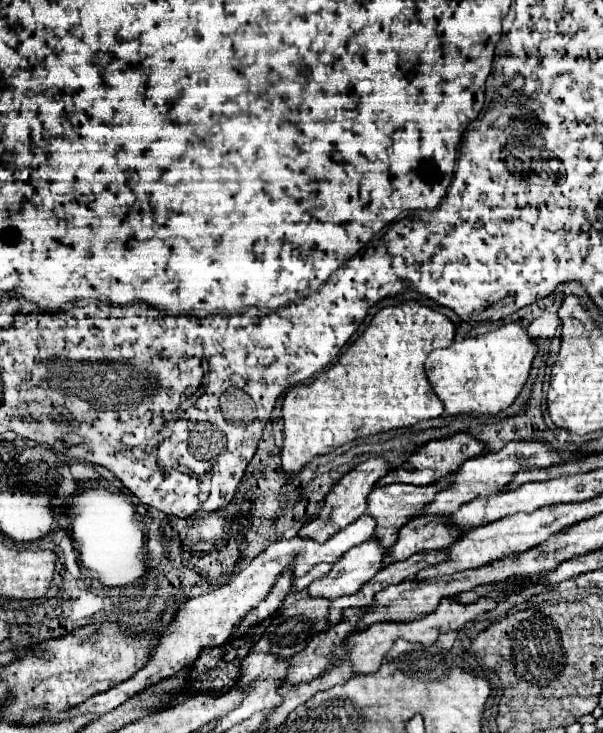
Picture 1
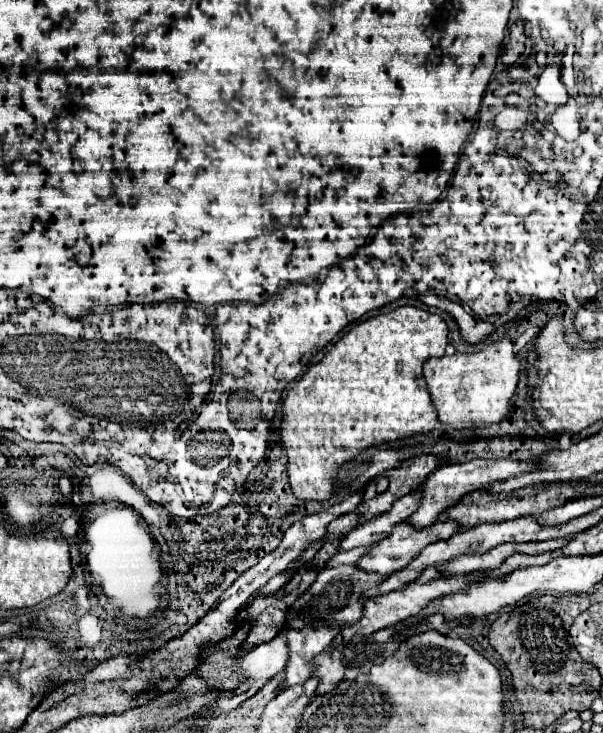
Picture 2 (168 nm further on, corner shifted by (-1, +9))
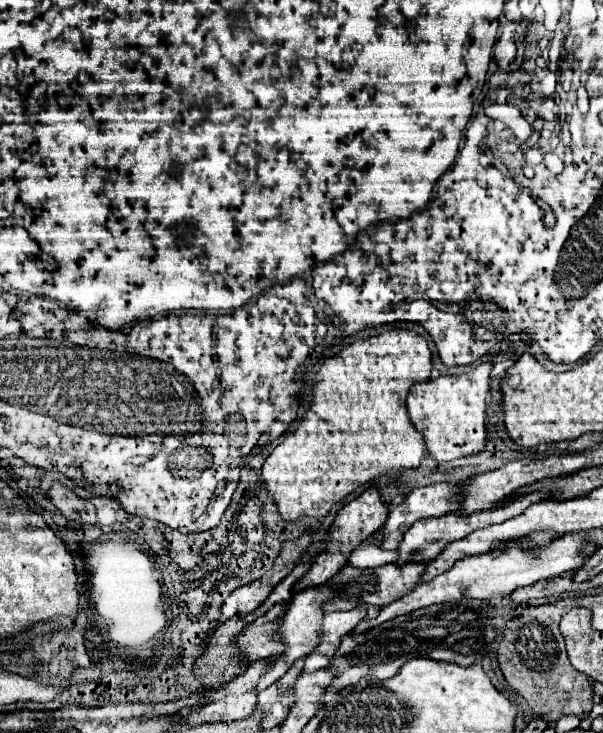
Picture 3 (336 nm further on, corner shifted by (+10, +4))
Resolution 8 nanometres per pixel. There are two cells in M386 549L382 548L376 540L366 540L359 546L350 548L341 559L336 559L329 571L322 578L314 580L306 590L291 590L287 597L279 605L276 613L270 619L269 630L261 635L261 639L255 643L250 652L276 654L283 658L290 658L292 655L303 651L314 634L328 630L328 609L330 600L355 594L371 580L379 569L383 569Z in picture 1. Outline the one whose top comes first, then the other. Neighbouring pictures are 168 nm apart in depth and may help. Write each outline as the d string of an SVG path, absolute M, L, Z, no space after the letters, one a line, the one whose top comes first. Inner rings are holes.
M366 540L359 546L350 548L349 551L345 552L341 559L336 559L336 562L332 564L331 571L329 571L322 578L314 580L309 584L306 589L306 593L310 598L326 598L326 600L333 600L339 598L339 596L345 596L355 594L366 584L368 580L371 580L379 569L383 569L384 556L386 549L382 548L376 540Z
M291 590L287 597L279 605L276 613L270 619L269 630L261 635L261 639L255 643L250 652L276 654L283 658L303 651L314 634L328 630L328 609L330 600L326 598L310 598L306 590Z

